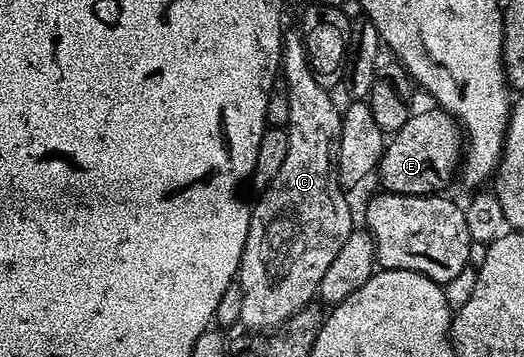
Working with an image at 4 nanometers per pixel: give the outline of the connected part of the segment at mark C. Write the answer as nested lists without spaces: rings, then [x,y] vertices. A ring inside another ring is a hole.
[[[297,27],[285,29],[282,38],[281,79],[285,80],[288,90],[288,155],[280,165],[276,178],[261,193],[258,201],[253,201],[250,209],[248,238],[244,242],[244,254],[238,267],[236,286],[242,292],[240,314],[241,327],[251,328],[254,334],[269,334],[281,328],[292,314],[299,312],[318,296],[318,287],[324,278],[324,270],[332,266],[332,258],[340,254],[340,246],[348,242],[348,234],[356,230],[354,216],[350,213],[347,193],[338,183],[338,147],[342,114],[339,105],[334,105],[331,93],[316,78],[310,69],[310,59],[306,57],[306,41]]]

